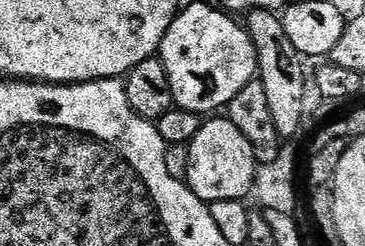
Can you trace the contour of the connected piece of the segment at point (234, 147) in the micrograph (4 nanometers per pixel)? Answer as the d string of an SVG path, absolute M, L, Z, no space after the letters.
M211 116L200 125L187 146L186 183L204 204L217 200L243 200L254 182L257 163L241 130L225 116Z

